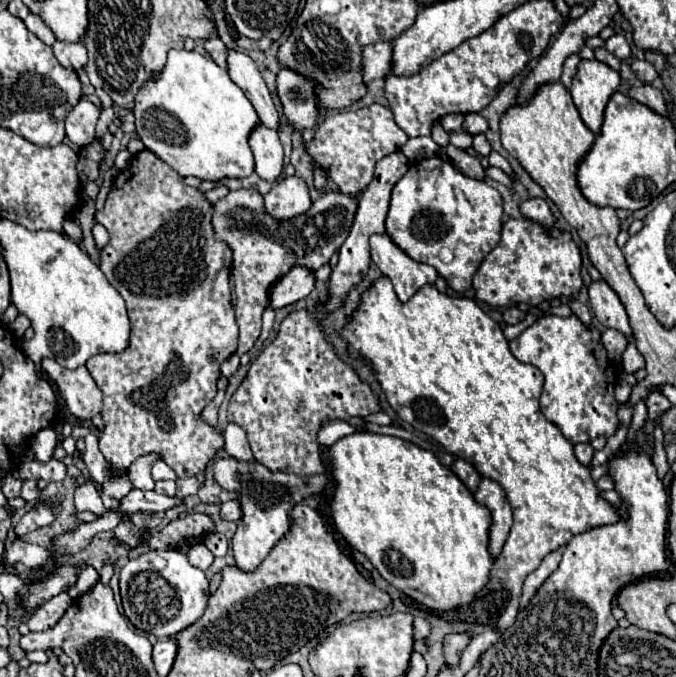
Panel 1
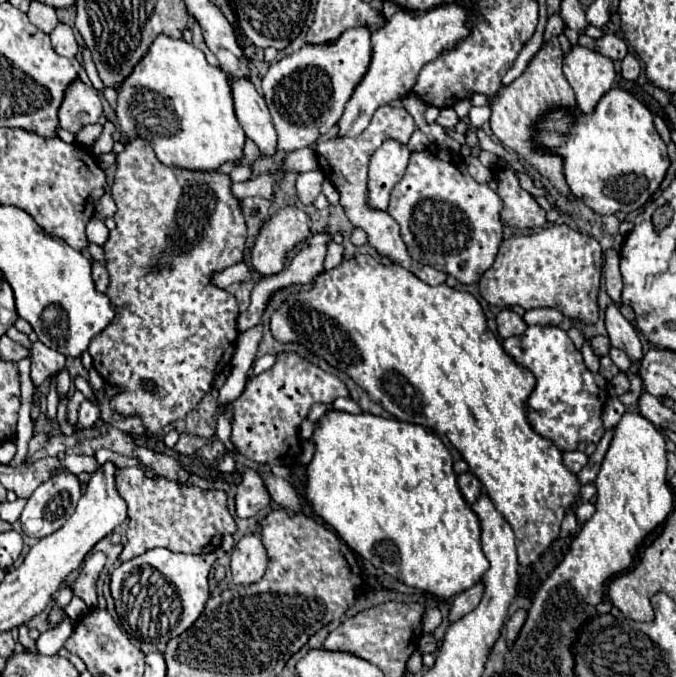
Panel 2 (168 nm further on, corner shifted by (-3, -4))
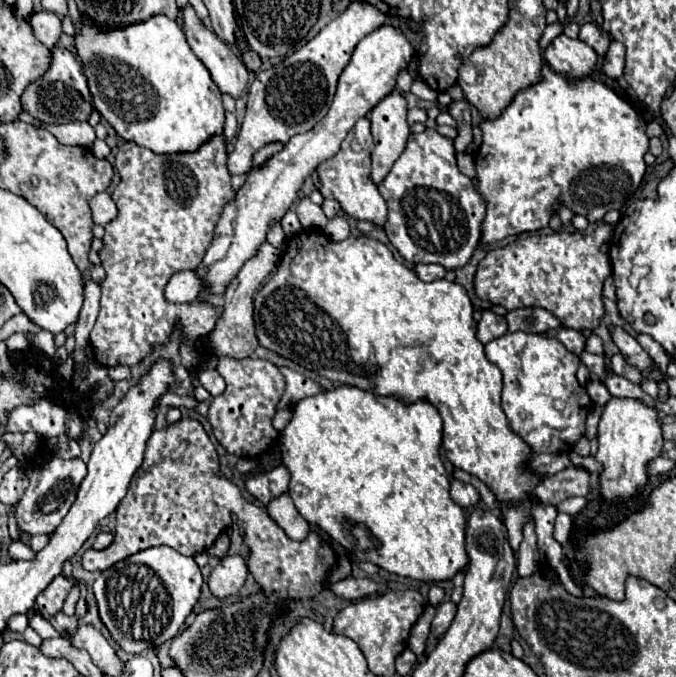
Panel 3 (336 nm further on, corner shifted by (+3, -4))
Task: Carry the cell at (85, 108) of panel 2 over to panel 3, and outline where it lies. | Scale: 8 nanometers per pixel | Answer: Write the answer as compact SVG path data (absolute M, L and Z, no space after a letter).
M62 46L52 48L52 66L44 78L32 82L24 92L24 110L44 124L62 124L74 120L88 120L92 114L92 94L88 90L88 80L84 76L82 64Z

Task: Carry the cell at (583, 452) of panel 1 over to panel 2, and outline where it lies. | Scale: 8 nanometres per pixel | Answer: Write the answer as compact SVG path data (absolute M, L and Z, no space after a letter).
M562 452L562 462L564 462L564 466L570 470L570 472L574 472L574 474L578 474L580 470L582 470L582 466L586 464L586 454L584 452Z

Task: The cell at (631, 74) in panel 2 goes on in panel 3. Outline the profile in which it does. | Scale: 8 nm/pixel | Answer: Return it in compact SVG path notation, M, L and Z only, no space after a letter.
M612 40L610 42L610 50L608 54L604 56L604 62L602 62L602 70L606 72L608 78L620 78L622 72L624 72L624 64L626 64L626 48L622 42L616 42Z

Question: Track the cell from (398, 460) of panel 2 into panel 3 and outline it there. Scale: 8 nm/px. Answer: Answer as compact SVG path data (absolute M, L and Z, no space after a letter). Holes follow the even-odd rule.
M340 386L334 388L330 392L320 392L316 396L304 398L296 404L294 408L294 416L290 420L290 424L280 432L280 446L282 446L282 460L284 466L290 470L290 496L294 498L294 504L298 504L298 512L312 524L318 526L320 530L324 530L332 540L336 540L338 544L342 544L348 552L352 552L356 558L360 558L362 562L372 562L392 574L398 576L406 576L412 580L422 580L422 582L444 582L444 580L452 580L458 572L466 570L470 564L468 552L466 552L466 516L464 510L450 498L448 490L450 490L450 482L448 482L448 474L444 470L444 464L440 460L440 446L442 446L442 420L438 410L428 404L428 402L416 402L412 406L404 406L398 398L380 398L376 394L368 394L364 390L356 390L354 386ZM296 484L304 486L308 492L298 496ZM354 526L364 526L368 532L368 544L366 548L360 546L360 542L354 538L352 530Z

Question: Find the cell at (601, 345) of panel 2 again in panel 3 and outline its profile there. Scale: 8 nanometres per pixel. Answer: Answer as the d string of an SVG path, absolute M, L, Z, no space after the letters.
M562 328L558 330L556 338L568 348L572 350L576 356L580 356L584 350L586 350L586 336L578 330L570 330L570 328Z

